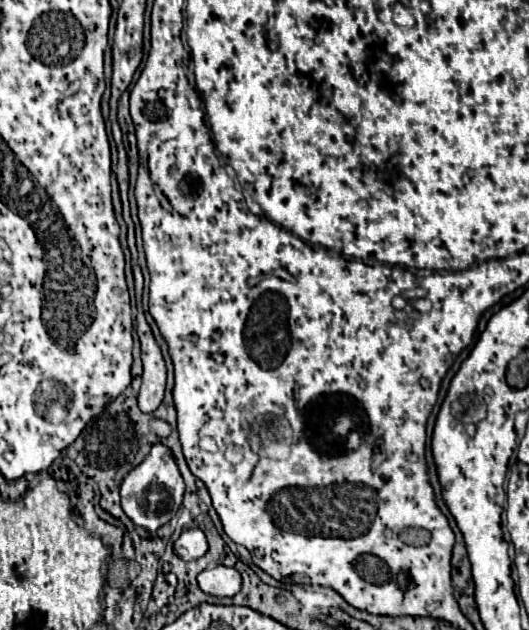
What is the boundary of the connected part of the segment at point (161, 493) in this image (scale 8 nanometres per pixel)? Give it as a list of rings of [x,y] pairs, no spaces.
[[[155,443],[151,447],[149,455],[133,471],[129,471],[129,475],[123,479],[121,507],[135,525],[155,531],[177,513],[183,493],[185,493],[185,483],[179,473],[179,467],[171,455],[171,449],[165,447],[163,443]]]

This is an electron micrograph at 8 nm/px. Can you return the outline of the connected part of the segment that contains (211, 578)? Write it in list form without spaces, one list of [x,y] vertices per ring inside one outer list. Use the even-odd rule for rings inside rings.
[[[217,565],[197,575],[199,587],[215,597],[233,597],[241,589],[241,573],[233,567]]]

